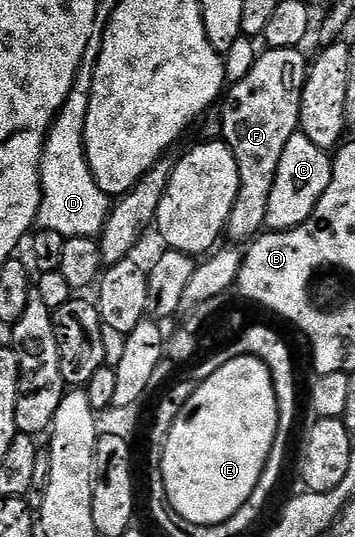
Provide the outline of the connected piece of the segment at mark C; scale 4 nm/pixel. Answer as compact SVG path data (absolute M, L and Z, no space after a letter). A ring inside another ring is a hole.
M294 134L292 140L284 144L284 156L280 156L280 168L276 168L276 184L272 184L272 196L268 196L266 226L275 231L290 230L304 224L328 188L331 169L332 158L327 151L312 144L306 134Z

